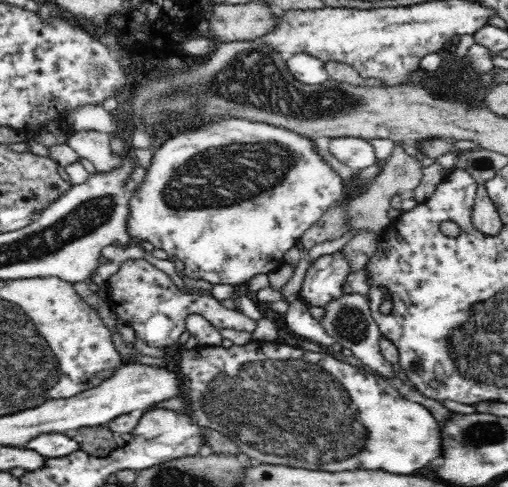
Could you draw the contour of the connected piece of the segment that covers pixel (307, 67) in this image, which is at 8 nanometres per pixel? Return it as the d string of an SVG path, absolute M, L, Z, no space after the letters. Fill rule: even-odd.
M309 54L294 55L285 59L288 71L304 85L320 85L330 78L325 63Z

